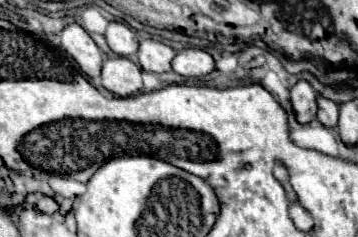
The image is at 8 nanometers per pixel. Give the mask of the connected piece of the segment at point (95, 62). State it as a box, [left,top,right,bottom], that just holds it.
[61,23,103,79]

